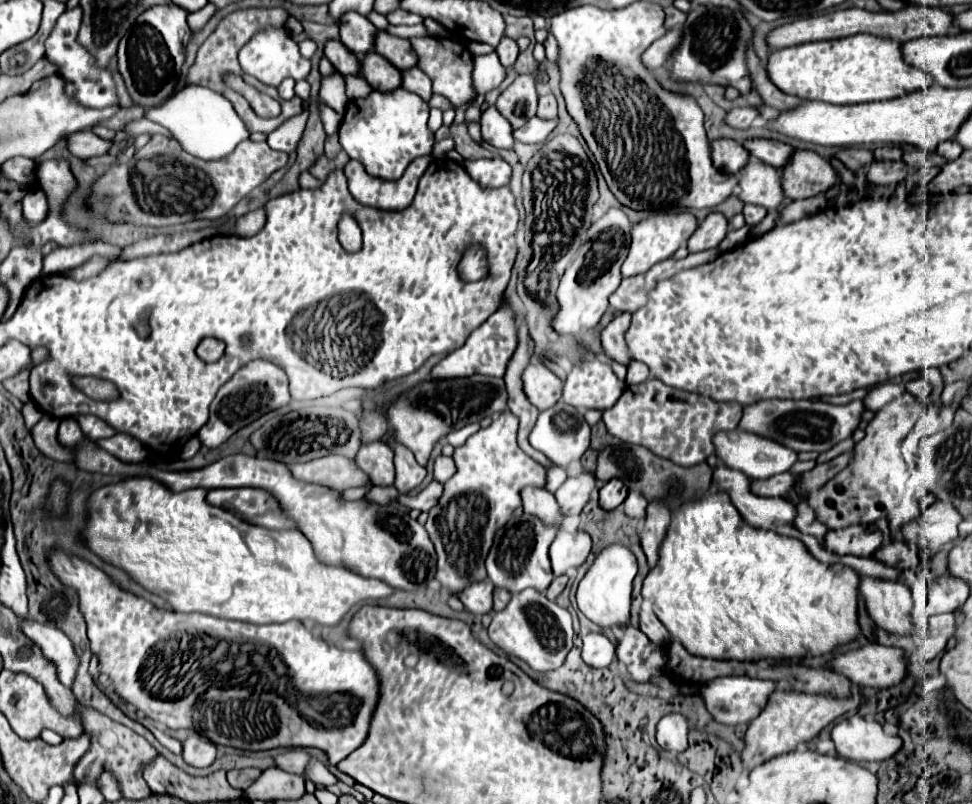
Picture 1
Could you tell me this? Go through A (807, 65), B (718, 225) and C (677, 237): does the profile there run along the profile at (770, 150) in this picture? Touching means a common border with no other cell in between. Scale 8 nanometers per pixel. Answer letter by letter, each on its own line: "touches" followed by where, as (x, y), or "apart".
A: apart
B: apart
C: apart

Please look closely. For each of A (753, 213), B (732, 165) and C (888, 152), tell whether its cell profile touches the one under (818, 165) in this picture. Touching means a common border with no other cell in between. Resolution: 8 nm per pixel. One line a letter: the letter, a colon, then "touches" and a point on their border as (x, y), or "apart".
A: apart
B: apart
C: apart

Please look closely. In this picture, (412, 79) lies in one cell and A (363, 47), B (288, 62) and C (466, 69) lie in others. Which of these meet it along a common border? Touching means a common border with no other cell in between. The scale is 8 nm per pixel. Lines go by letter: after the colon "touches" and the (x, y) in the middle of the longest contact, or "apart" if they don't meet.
A: apart
B: apart
C: touches (428, 76)

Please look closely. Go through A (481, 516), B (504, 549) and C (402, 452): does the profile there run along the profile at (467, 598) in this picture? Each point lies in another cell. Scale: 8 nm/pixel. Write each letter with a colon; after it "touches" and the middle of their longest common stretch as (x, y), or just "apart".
A: touches (470, 583)
B: touches (490, 582)
C: apart

